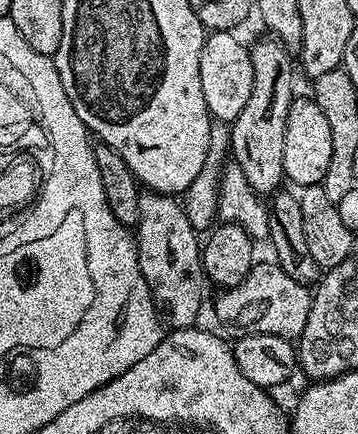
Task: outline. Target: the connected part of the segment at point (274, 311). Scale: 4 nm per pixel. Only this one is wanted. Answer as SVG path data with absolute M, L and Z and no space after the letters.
M274 261L256 262L241 285L220 290L218 294L215 299L216 317L239 335L269 333L295 341L305 329L305 321L309 321L312 292L308 284L293 281L293 277L289 277L289 273Z

